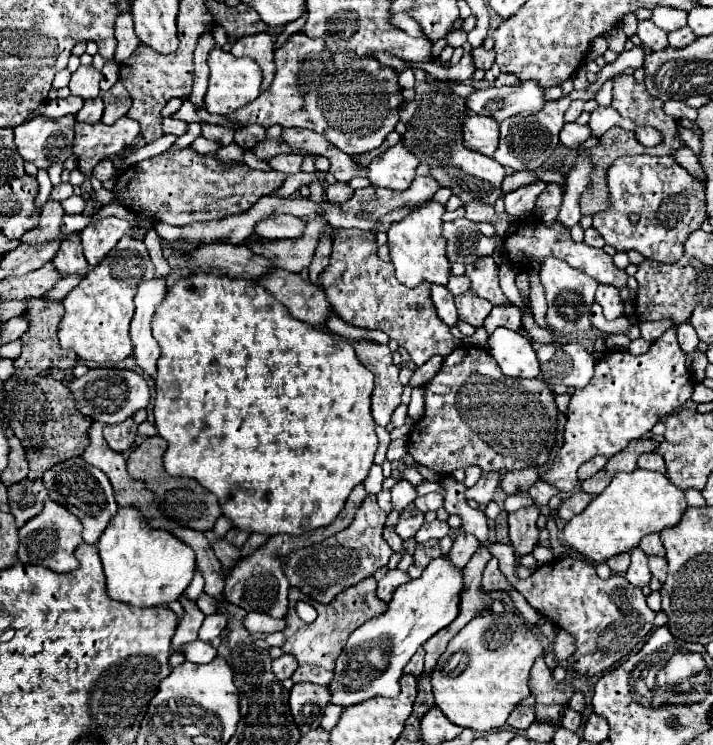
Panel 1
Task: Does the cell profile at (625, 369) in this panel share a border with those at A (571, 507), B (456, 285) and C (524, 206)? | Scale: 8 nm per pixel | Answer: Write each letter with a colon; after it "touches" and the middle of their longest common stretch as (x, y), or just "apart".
A: touches (571, 492)
B: apart
C: apart

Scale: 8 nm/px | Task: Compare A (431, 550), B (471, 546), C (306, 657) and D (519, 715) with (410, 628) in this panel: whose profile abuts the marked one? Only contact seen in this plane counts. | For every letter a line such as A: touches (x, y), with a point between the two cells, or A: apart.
A: touches (425, 566)
B: touches (453, 563)
C: touches (348, 637)
D: apart

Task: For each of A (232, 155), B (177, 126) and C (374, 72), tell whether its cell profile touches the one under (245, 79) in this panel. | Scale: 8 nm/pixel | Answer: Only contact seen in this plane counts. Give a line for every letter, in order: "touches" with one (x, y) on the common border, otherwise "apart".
A: apart
B: apart
C: touches (244, 105)

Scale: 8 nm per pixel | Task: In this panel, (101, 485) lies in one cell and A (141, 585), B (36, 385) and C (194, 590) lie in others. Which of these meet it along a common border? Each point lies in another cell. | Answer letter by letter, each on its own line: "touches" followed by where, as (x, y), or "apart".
A: touches (107, 525)
B: touches (58, 463)
C: apart

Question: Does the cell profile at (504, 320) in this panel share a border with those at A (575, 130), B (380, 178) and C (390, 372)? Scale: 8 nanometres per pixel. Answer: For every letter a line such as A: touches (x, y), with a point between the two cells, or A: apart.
A: apart
B: apart
C: apart

